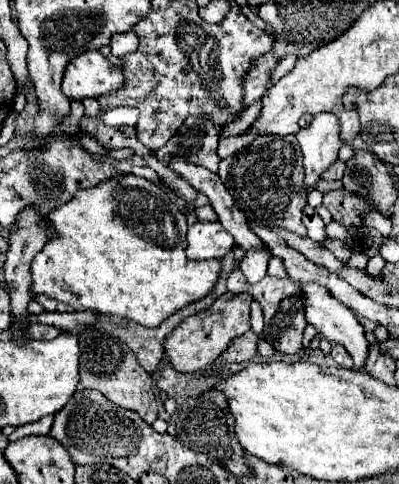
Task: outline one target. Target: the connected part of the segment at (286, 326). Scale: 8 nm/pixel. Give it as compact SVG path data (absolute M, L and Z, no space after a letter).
M234 246L232 252L235 256L235 272L229 274L229 280L227 280L227 288L229 292L235 292L235 294L251 294L253 300L259 302L259 306L263 308L263 320L265 320L265 328L263 328L263 334L261 338L267 340L277 352L283 352L283 354L297 354L303 344L301 344L301 338L303 338L303 330L307 326L305 322L305 312L303 312L303 298L299 298L299 284L293 282L291 278L267 278L263 282L257 282L257 284L249 284L239 269L239 264L245 256L245 252L241 248Z

